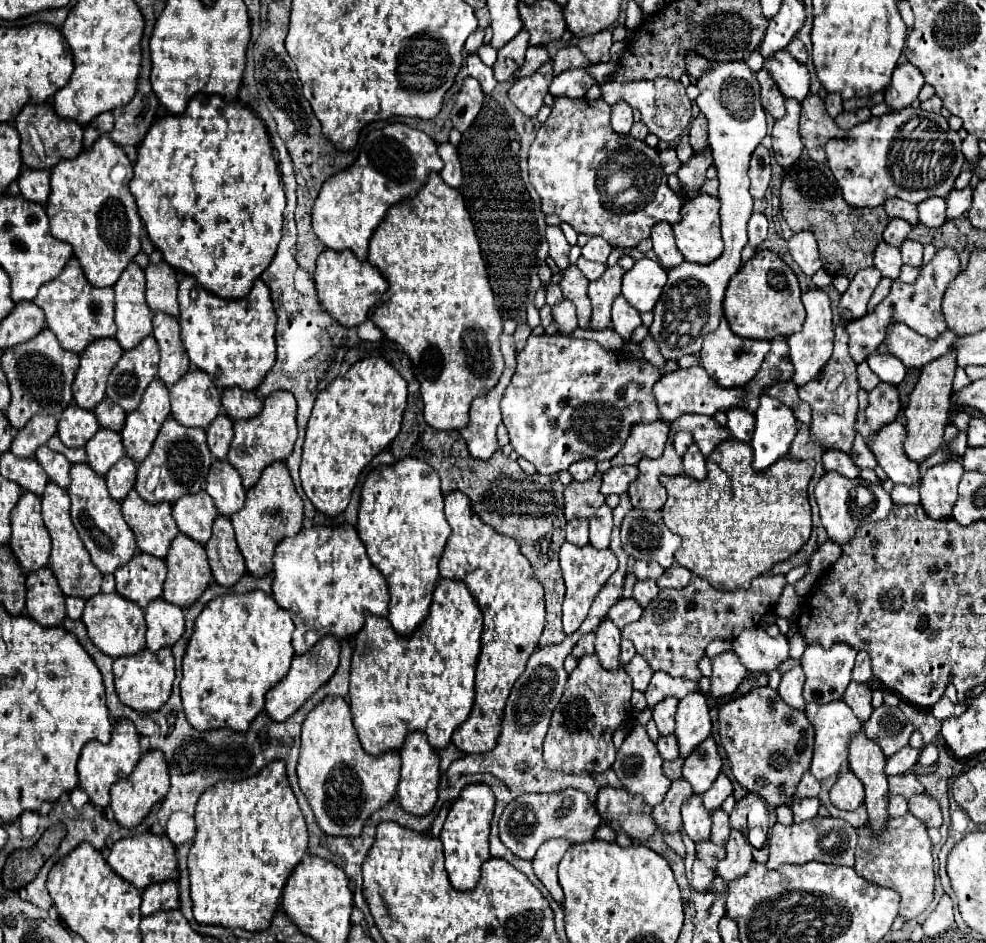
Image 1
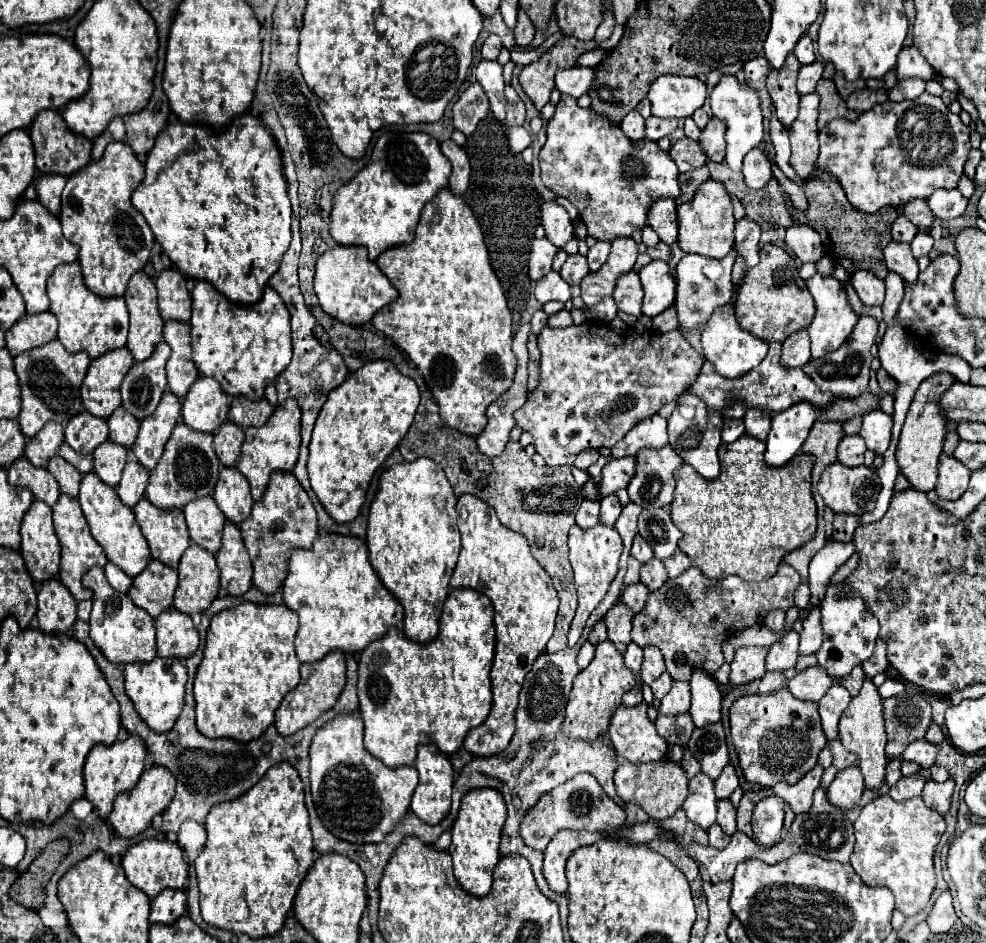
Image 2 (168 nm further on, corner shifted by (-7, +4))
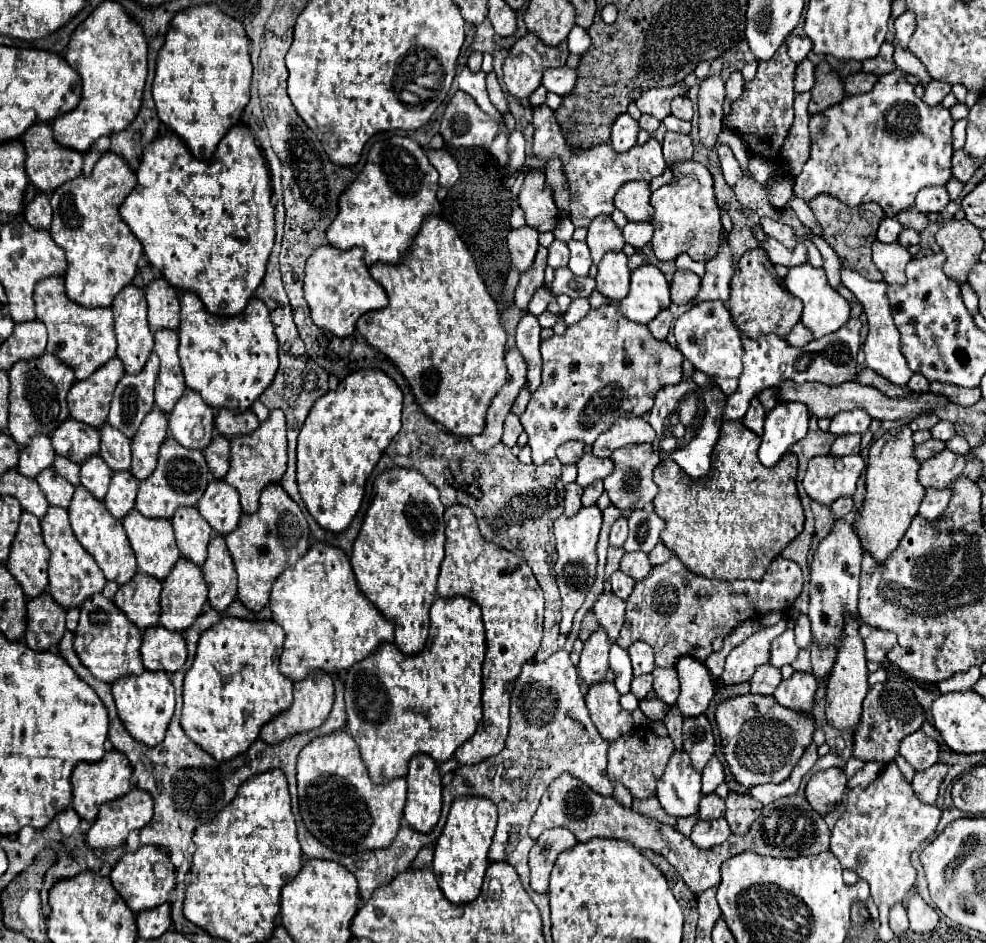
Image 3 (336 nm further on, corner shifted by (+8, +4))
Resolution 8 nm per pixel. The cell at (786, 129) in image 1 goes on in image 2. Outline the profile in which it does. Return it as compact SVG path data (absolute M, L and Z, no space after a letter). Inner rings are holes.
M818 93L802 95L800 99L800 115L796 123L788 129L790 143L792 143L792 157L790 163L796 173L804 179L812 177L816 171L816 157L818 157Z

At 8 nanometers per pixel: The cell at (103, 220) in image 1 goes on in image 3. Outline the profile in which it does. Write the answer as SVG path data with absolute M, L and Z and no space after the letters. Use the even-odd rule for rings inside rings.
M107 151L89 177L79 175L51 193L53 223L49 233L67 255L67 297L83 307L109 307L113 297L135 277L143 245L119 217L119 207L133 187L135 173L131 167L119 155Z

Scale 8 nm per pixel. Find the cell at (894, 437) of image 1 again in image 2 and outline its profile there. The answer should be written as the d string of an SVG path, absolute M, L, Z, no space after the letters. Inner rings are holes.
M876 411L862 417L860 435L866 441L868 449L872 449L876 455L884 455L884 451L890 445L890 431L892 431L892 417L882 413L876 419Z

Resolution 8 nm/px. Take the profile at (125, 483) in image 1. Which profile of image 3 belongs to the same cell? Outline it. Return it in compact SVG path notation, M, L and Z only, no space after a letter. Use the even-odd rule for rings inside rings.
M129 471L113 473L109 491L103 499L103 503L107 505L107 509L113 517L123 519L133 509L137 487L139 487L139 479L135 479Z

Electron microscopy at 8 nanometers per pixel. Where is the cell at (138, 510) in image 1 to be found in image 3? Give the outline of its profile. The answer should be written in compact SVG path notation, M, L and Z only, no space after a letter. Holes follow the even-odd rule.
M131 509L123 519L123 527L137 555L139 571L163 581L179 559L171 521L143 517L137 509Z

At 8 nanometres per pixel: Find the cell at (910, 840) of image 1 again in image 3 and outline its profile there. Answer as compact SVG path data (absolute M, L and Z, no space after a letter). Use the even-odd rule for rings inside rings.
M889 763L881 775L867 787L855 787L847 795L847 809L831 831L831 853L843 869L855 871L869 881L873 903L881 915L889 915L895 903L901 903L913 889L917 871L911 865L911 853L935 833L941 811L935 805L917 801L911 785L901 777L895 763Z

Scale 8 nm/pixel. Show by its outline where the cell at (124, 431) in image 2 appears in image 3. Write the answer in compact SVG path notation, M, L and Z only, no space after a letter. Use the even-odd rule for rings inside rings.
M109 423L101 425L101 451L99 455L113 471L127 471L131 465L131 439L125 433L117 433Z

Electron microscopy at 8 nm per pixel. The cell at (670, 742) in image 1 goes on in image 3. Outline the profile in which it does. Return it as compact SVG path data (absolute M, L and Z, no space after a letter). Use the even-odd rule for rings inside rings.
M643 699L643 701L639 701L639 709L645 713L645 717L649 721L653 721L653 723L661 721L663 723L667 713L671 711L671 705L665 705L665 703L657 701L657 699Z

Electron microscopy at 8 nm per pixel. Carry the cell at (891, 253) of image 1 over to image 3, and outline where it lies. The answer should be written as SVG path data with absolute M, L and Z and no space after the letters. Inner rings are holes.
M873 243L873 263L883 273L889 285L905 285L905 267L909 261L909 251L899 243Z

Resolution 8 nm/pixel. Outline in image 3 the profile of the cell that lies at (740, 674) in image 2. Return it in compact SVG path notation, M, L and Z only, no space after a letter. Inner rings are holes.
M783 617L775 627L753 633L741 645L737 645L725 659L725 671L721 675L725 685L735 685L749 681L755 667L769 661L769 645L787 629L787 619Z

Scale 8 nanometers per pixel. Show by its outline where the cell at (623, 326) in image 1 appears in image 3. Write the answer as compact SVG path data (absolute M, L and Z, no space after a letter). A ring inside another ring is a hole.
M607 253L597 265L597 291L607 297L609 303L625 299L629 291L629 267L625 253Z

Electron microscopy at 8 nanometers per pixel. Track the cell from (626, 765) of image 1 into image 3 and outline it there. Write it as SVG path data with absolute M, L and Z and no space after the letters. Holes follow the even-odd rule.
M607 681L591 687L585 695L591 719L597 727L597 731L601 733L601 737L609 743L617 741L619 737L629 735L633 731L631 713L621 707L619 697L621 695L617 693L615 685L607 683Z

